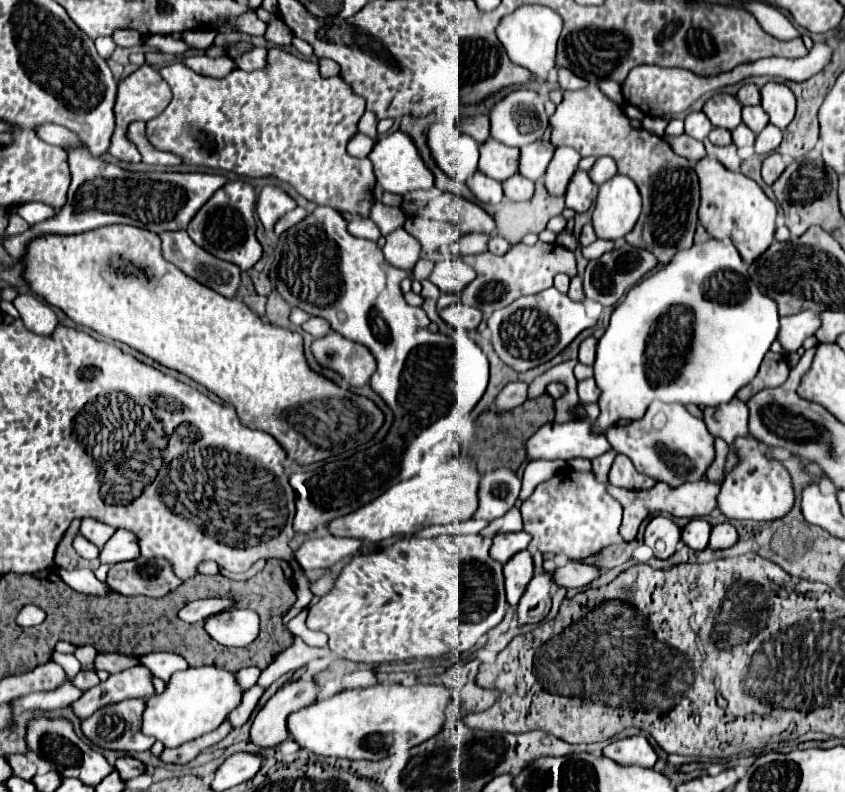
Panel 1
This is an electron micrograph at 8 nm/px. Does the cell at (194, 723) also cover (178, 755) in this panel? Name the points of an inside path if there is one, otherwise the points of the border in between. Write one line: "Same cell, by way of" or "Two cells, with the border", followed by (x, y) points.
Two cells, with the border (166, 748), (174, 749), (183, 745), (183, 743), (198, 739), (217, 729), (226, 720)

